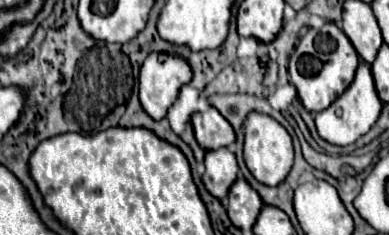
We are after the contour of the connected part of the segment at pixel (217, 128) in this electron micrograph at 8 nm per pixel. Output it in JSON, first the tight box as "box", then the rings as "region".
{"box":[192,107,236,151],"region":[[[214,107],[206,109],[204,113],[194,113],[192,127],[194,127],[196,141],[204,151],[228,147],[236,139],[230,123]]]}

